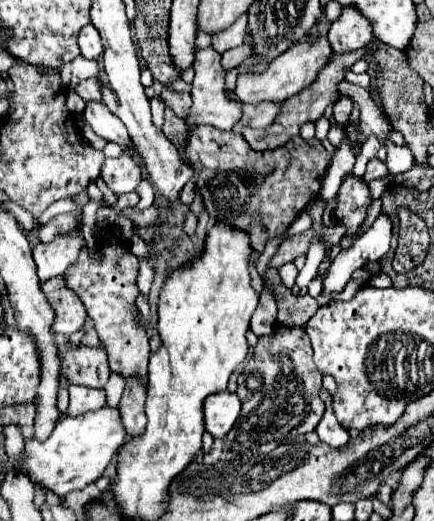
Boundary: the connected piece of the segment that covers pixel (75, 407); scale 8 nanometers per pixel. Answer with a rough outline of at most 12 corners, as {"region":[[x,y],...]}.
{"region":[[70,385],[68,415],[106,405],[104,389]]}

